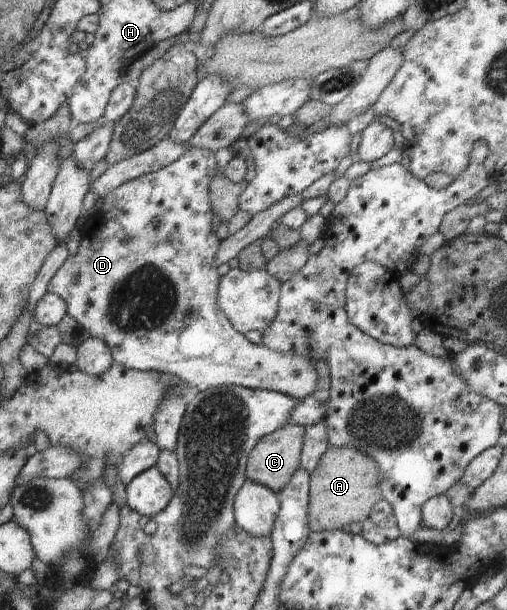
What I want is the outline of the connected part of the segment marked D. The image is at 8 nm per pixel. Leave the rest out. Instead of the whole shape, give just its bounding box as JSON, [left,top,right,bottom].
[47,148,319,400]

